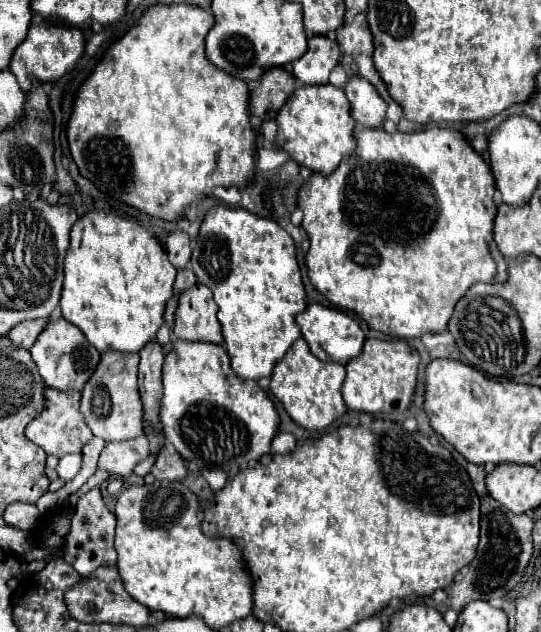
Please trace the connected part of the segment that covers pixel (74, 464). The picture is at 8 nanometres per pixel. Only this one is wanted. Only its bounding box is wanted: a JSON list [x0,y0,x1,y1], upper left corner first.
[57,454,83,482]

